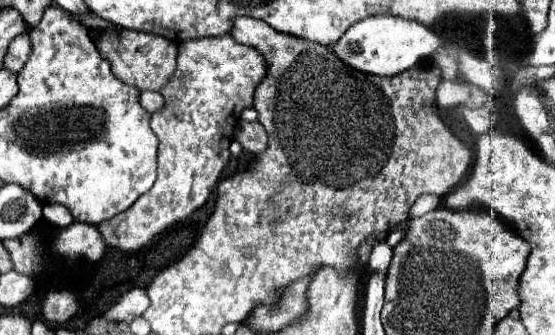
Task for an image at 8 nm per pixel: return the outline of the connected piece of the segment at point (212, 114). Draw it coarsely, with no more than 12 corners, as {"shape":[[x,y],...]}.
{"shape":[[232,39],[180,43],[152,113],[154,187],[98,223],[138,251],[190,217],[266,77]]}

